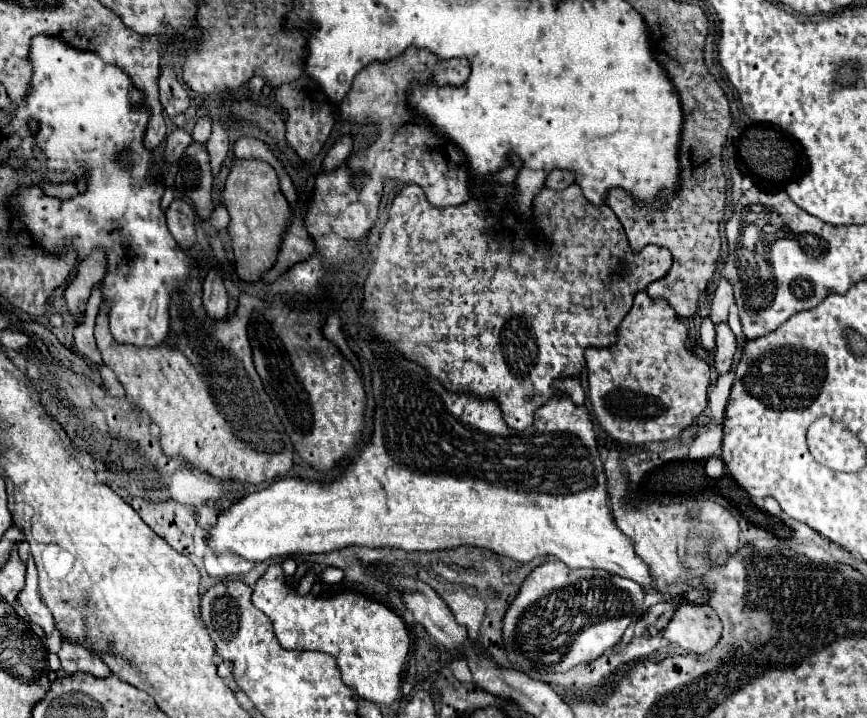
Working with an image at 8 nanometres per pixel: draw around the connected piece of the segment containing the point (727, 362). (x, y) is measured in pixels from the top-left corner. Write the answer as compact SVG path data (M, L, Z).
M717 324L717 342L715 342L715 360L713 366L719 376L727 374L733 368L733 358L737 350L737 338L727 324Z

